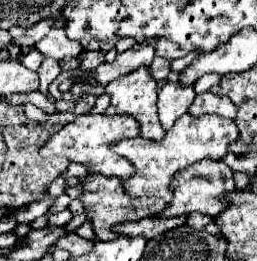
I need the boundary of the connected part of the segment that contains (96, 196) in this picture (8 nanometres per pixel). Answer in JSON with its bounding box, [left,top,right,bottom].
[83,174,168,240]

